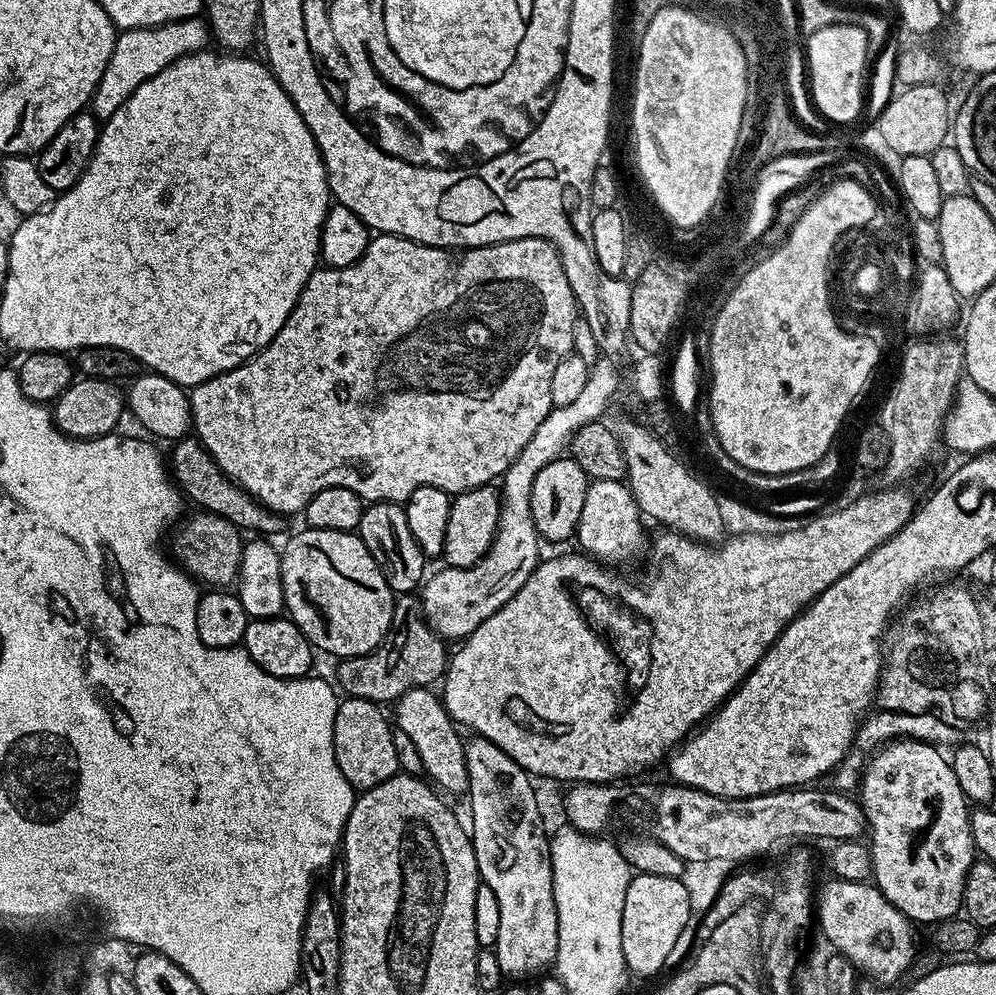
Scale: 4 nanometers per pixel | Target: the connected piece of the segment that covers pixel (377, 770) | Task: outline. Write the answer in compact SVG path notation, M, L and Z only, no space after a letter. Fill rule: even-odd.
M357 696L341 699L336 706L334 758L338 762L338 770L342 770L346 782L350 782L353 789L356 790L378 786L382 782L386 782L386 778L397 775L399 769L398 757L394 750L394 738L392 737L393 725L390 723L389 717L387 720L380 712L383 712L381 705Z

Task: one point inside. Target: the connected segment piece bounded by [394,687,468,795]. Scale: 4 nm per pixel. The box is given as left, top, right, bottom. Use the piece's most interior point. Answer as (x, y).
(420, 713)

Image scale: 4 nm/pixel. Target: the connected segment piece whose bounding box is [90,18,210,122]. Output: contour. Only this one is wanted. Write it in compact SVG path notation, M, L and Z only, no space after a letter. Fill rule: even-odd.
M193 18L191 20L171 20L169 24L159 24L153 28L129 28L121 31L116 38L114 54L110 54L110 62L106 62L106 70L98 82L96 92L90 101L90 111L97 121L109 120L154 74L166 70L178 58L190 55L191 52L203 52L210 44L210 29L203 19Z

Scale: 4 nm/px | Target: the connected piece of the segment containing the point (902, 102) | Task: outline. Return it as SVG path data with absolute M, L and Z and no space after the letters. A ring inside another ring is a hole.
M937 83L907 85L889 101L876 120L882 141L894 153L905 156L931 155L944 144L950 134L952 112L948 100Z

